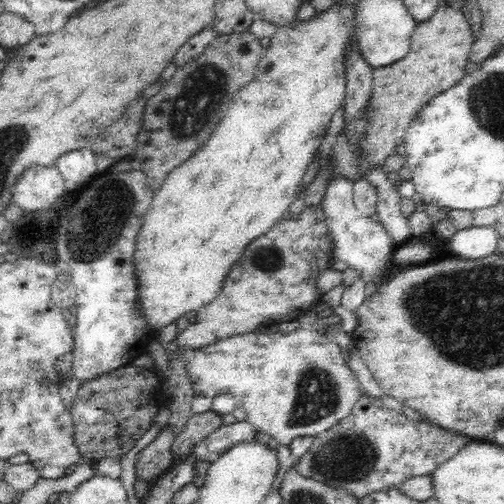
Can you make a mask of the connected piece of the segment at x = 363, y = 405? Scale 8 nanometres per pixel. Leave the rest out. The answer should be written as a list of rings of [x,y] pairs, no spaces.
[[[364,394],[344,420],[314,437],[308,453],[295,463],[295,469],[298,475],[347,490],[360,499],[375,492],[398,489],[413,477],[432,475],[469,441],[467,436],[435,424],[409,420],[398,411],[376,407],[374,399]]]

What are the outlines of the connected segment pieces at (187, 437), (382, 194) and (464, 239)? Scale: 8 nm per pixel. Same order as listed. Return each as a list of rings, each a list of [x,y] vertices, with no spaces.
[[[210,409],[207,412],[193,414],[186,426],[174,439],[172,456],[174,459],[184,460],[188,452],[201,440],[204,440],[214,429],[223,425],[222,415]]]
[[[378,165],[373,168],[371,173],[364,174],[361,179],[367,180],[377,188],[376,215],[397,247],[408,242],[412,238],[412,234],[408,225],[409,218],[404,216],[400,208],[401,195],[386,174],[382,165]]]
[[[468,228],[458,230],[450,238],[450,250],[454,257],[478,260],[495,252],[501,237],[494,228]]]

